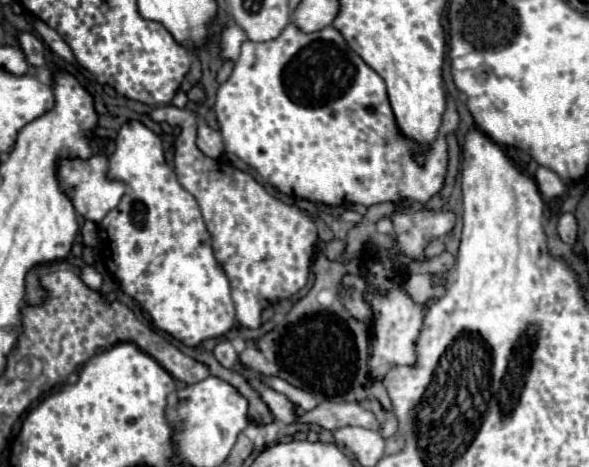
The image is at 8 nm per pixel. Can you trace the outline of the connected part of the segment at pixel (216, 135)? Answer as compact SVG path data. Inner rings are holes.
M200 125L198 127L198 147L204 155L218 159L224 155L224 143L222 143L222 135L216 129L210 129L208 125Z

